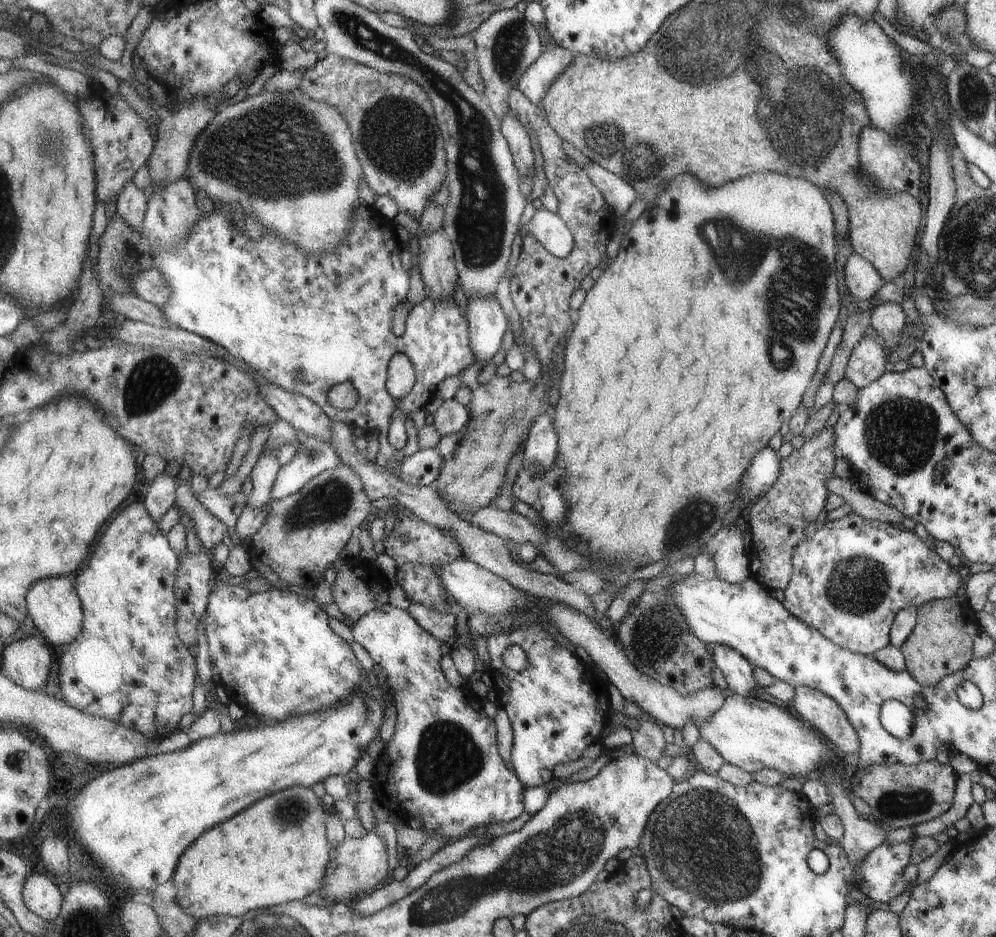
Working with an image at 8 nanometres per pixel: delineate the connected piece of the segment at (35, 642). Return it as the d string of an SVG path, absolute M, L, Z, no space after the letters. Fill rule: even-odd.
M31 634L23 640L13 642L11 646L5 646L1 654L3 654L1 672L5 672L5 676L33 692L45 690L47 678L53 674L51 672L53 654L43 640Z

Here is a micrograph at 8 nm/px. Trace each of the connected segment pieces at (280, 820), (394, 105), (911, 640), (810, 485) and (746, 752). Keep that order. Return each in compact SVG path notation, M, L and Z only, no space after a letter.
M293 786L255 802L251 808L239 812L239 816L233 816L211 830L207 828L179 862L175 886L179 890L181 906L193 918L207 920L209 916L245 916L251 910L275 908L319 894L329 876L333 852L327 830L329 820L331 810L321 802L313 788Z
M327 54L313 70L305 72L299 92L339 108L351 124L355 148L371 188L379 196L393 198L399 212L407 212L423 224L431 198L449 180L447 140L441 132L431 94L427 94L423 84L401 74L385 74L339 54Z
M959 596L927 600L927 604L917 606L917 622L905 642L899 646L899 652L905 660L907 674L919 682L923 688L939 684L945 676L963 672L971 660L971 640L977 634L977 624L971 614L965 614L965 602Z
M829 428L819 430L811 438L807 438L799 448L793 448L787 458L783 458L783 472L775 486L769 488L769 494L759 498L749 512L749 576L759 582L765 590L781 590L791 582L791 552L795 552L795 544L807 526L813 520L825 502L825 480L831 476L833 454L831 454L833 434Z
M725 694L723 704L705 718L705 722L701 722L697 726L699 730L699 738L703 738L723 760L725 764L737 766L743 772L759 772L761 768L773 768L779 774L783 774L781 778L781 788L787 792L803 792L803 782L799 780L801 774L809 772L809 770L817 770L825 760L831 760L833 754L829 752L829 748L817 738L817 734L813 734L813 730L807 730L801 726L799 720L795 720L793 716L789 716L787 710L783 710L783 706L775 700L767 700L767 698L749 698L749 696L739 696L739 694Z

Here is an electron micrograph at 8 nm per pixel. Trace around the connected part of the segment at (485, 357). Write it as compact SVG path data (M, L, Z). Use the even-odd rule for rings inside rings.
M467 296L467 316L471 322L471 340L477 354L475 368L493 364L493 356L499 352L503 336L511 324L503 304L497 296L481 298Z

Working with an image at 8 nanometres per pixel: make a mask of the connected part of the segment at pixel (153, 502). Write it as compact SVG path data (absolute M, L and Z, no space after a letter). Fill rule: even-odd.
M161 472L147 490L145 502L151 512L151 516L161 522L163 516L169 512L169 508L177 506L177 476L169 476L167 472Z

